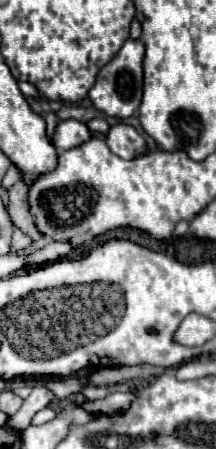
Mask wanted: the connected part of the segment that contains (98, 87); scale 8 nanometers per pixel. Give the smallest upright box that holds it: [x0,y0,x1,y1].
[89,39,145,119]

